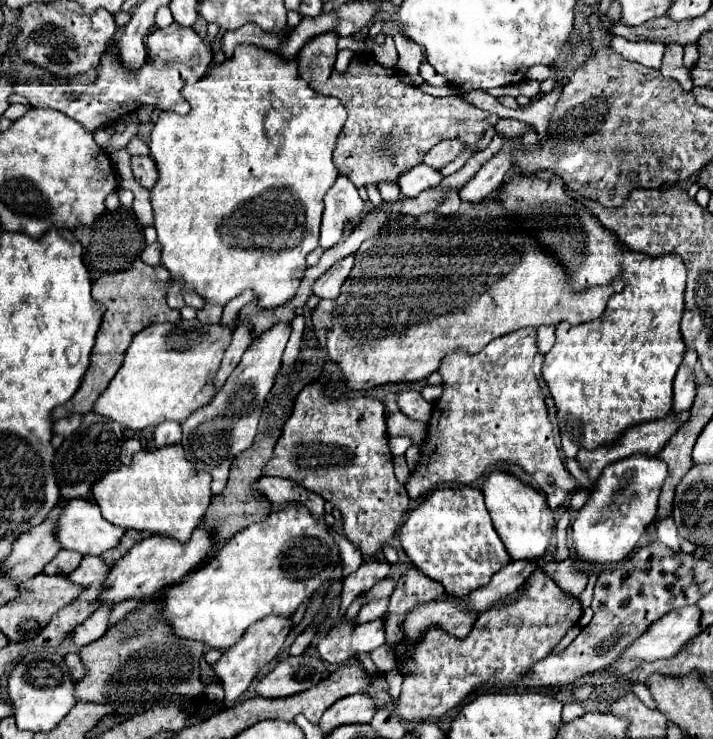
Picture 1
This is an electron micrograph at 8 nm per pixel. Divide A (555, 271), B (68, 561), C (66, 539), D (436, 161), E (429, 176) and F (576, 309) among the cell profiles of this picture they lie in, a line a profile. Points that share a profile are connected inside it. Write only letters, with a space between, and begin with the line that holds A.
A F
B
C
D
E

